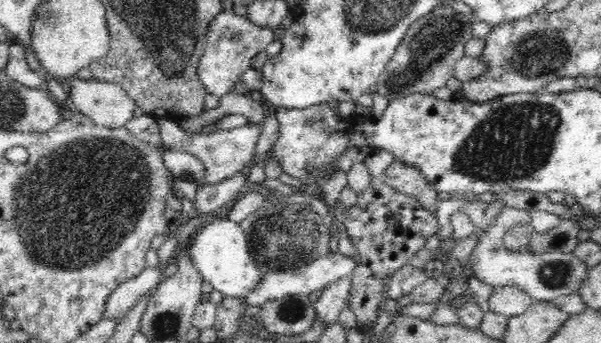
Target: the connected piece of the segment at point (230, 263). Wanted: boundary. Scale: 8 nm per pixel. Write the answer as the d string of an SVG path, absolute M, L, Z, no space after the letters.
M217 217L208 221L184 246L188 249L191 262L203 280L212 284L213 288L225 297L245 299L265 274L258 268L256 260L249 252L249 241L240 223L231 222L228 218Z

